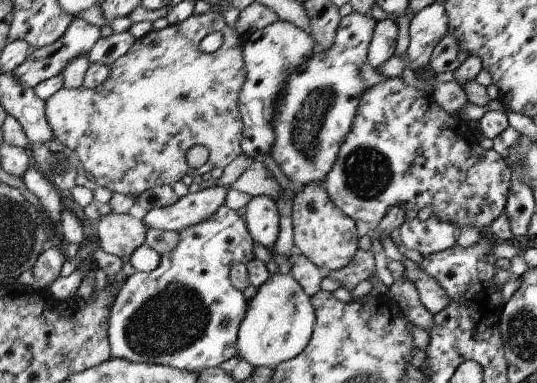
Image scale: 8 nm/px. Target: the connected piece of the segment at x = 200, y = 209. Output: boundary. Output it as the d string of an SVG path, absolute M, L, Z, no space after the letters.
M215 185L194 193L188 192L171 206L150 210L144 217L143 222L151 229L179 232L180 230L199 224L207 220L210 216L213 216L213 213L220 206L225 205L225 196L227 196L227 192L227 186L224 185Z

